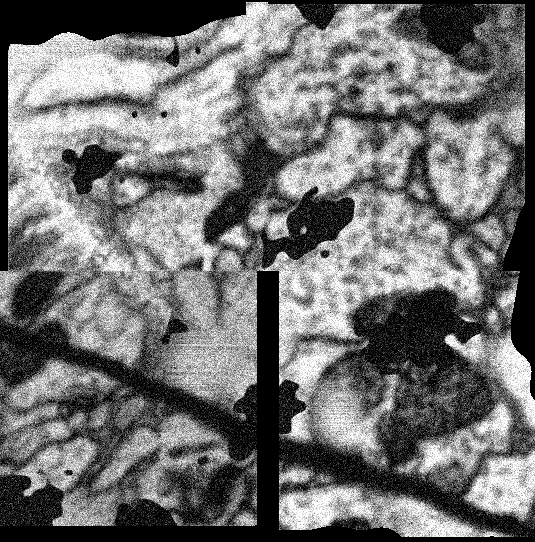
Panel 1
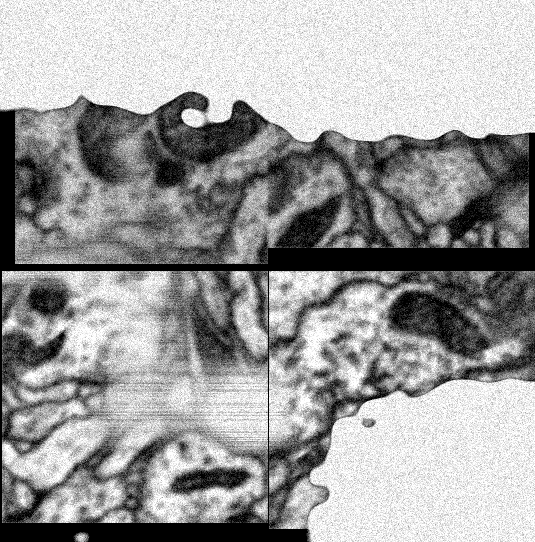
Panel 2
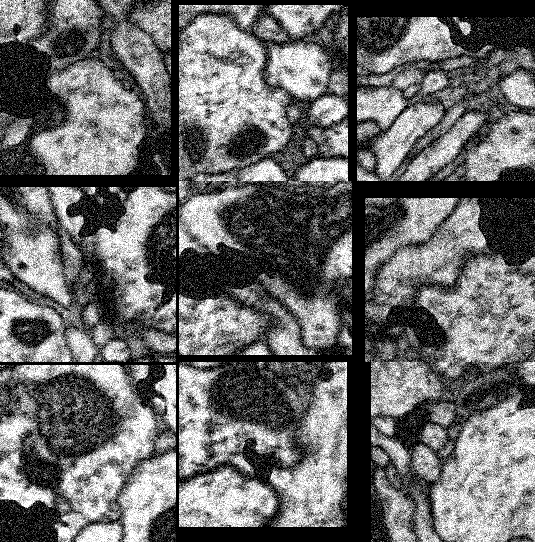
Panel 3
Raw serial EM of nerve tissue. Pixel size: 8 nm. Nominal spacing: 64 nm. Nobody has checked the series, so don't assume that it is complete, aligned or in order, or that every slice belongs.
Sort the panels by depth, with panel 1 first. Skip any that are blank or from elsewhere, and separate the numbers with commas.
1, 2, 3

